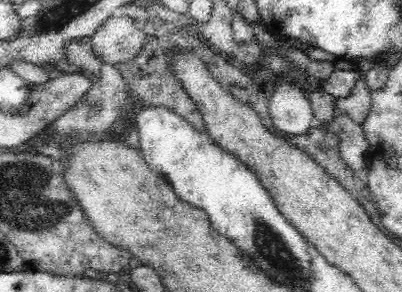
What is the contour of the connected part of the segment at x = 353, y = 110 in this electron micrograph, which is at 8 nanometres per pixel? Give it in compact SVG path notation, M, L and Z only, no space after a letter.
M358 70L356 79L350 95L336 99L335 109L350 117L354 123L362 124L370 109L372 95L367 89L365 74L361 70Z

